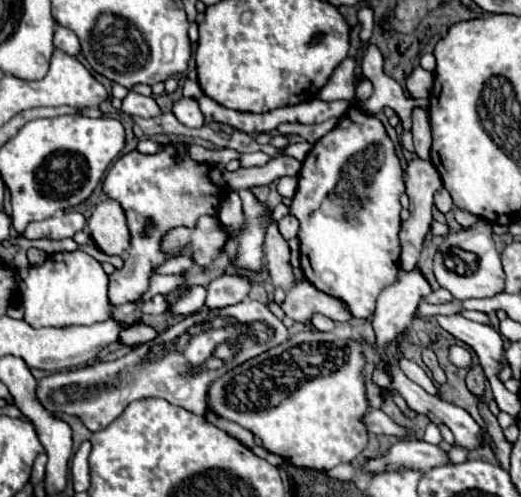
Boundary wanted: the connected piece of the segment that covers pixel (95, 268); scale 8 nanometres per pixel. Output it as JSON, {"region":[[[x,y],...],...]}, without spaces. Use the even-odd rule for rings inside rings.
{"region":[[[63,251],[47,255],[41,265],[29,267],[21,287],[25,321],[31,327],[67,327],[93,325],[111,317],[107,297],[107,273],[101,263],[83,251]]]}

